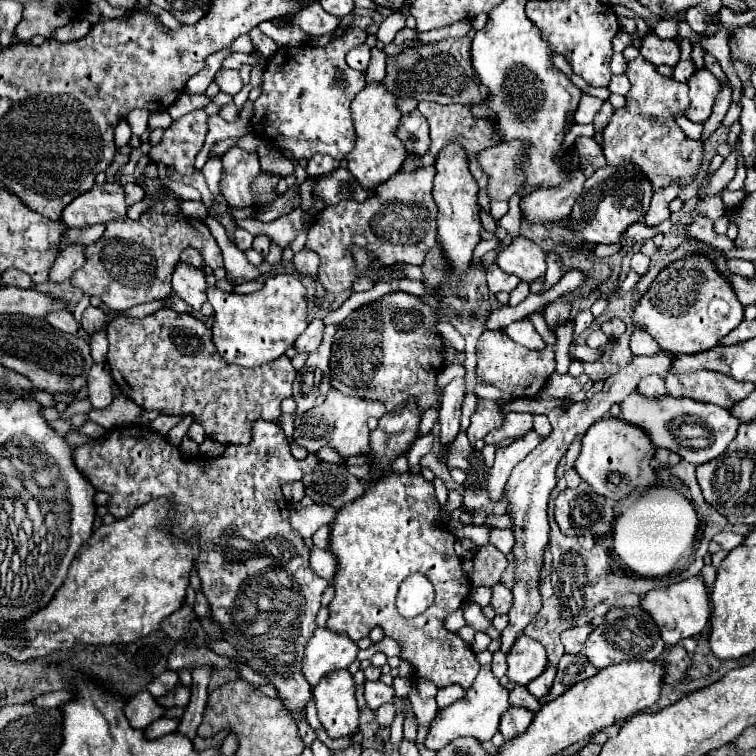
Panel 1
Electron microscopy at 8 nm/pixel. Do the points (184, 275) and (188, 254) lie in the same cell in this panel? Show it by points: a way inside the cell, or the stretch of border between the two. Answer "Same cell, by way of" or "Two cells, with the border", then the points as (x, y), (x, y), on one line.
Two cells, with the border (180, 262), (190, 265), (191, 267), (196, 267), (197, 269), (201, 268), (203, 271), (207, 271)

